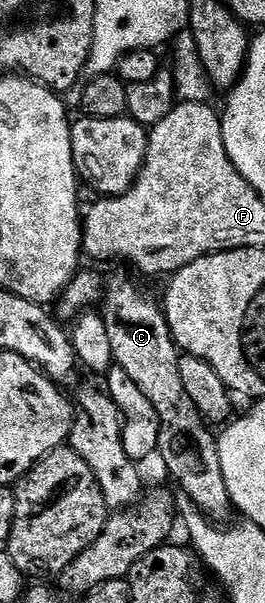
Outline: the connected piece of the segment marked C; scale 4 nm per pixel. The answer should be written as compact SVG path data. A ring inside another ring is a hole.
M120 274L117 278L108 278L106 293L102 298L102 315L106 329L110 334L110 345L113 348L113 360L115 365L124 369L138 388L146 395L146 400L154 404L158 416L158 458L164 461L168 474L180 485L179 491L190 496L194 504L209 520L224 520L228 513L233 513L234 507L230 500L230 492L226 488L226 480L222 476L222 460L220 448L215 433L211 434L209 427L201 418L198 408L194 408L194 400L186 393L186 387L182 384L182 372L178 372L182 354L177 350L176 342L172 339L172 333L168 327L168 321L164 315L161 303L156 302L136 282L131 282L126 275Z

